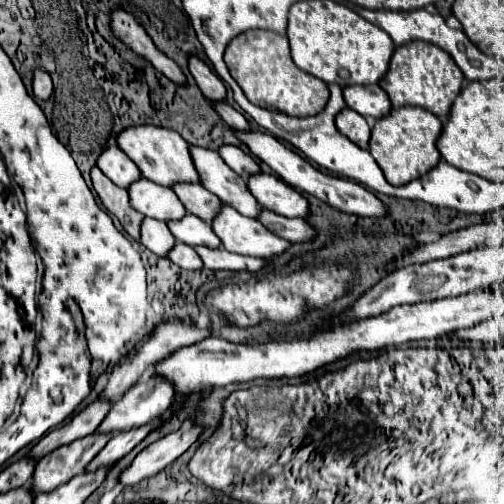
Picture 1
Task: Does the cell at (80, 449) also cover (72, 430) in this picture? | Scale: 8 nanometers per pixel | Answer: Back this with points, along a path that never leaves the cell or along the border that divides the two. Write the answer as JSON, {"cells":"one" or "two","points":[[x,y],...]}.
{"cells":"two","points":[[36,462],[62,445],[73,443],[76,439],[82,439],[86,435],[94,434]]}

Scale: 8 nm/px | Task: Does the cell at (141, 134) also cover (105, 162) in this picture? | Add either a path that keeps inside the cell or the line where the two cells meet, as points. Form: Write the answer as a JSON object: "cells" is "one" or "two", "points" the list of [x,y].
{"cells":"two","points":[[115,144],[136,164],[136,167],[138,167],[138,169],[140,170],[142,177]]}

